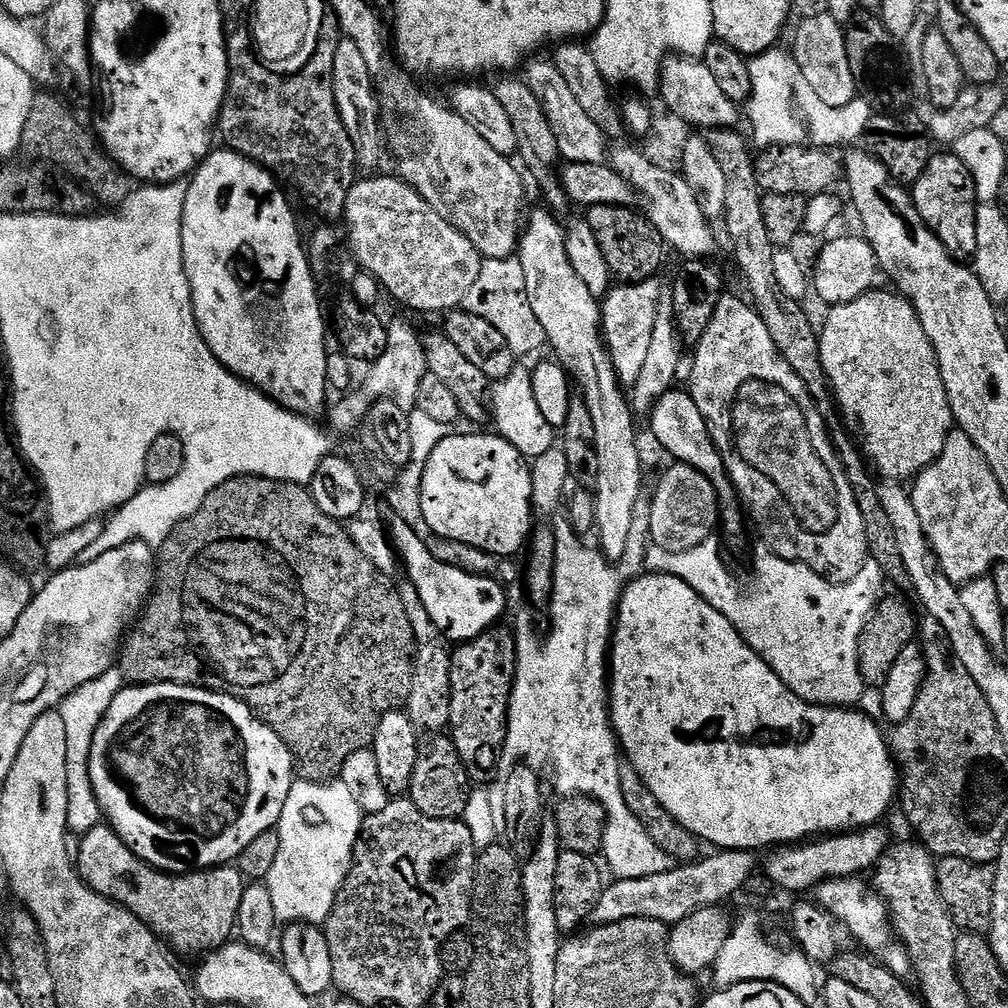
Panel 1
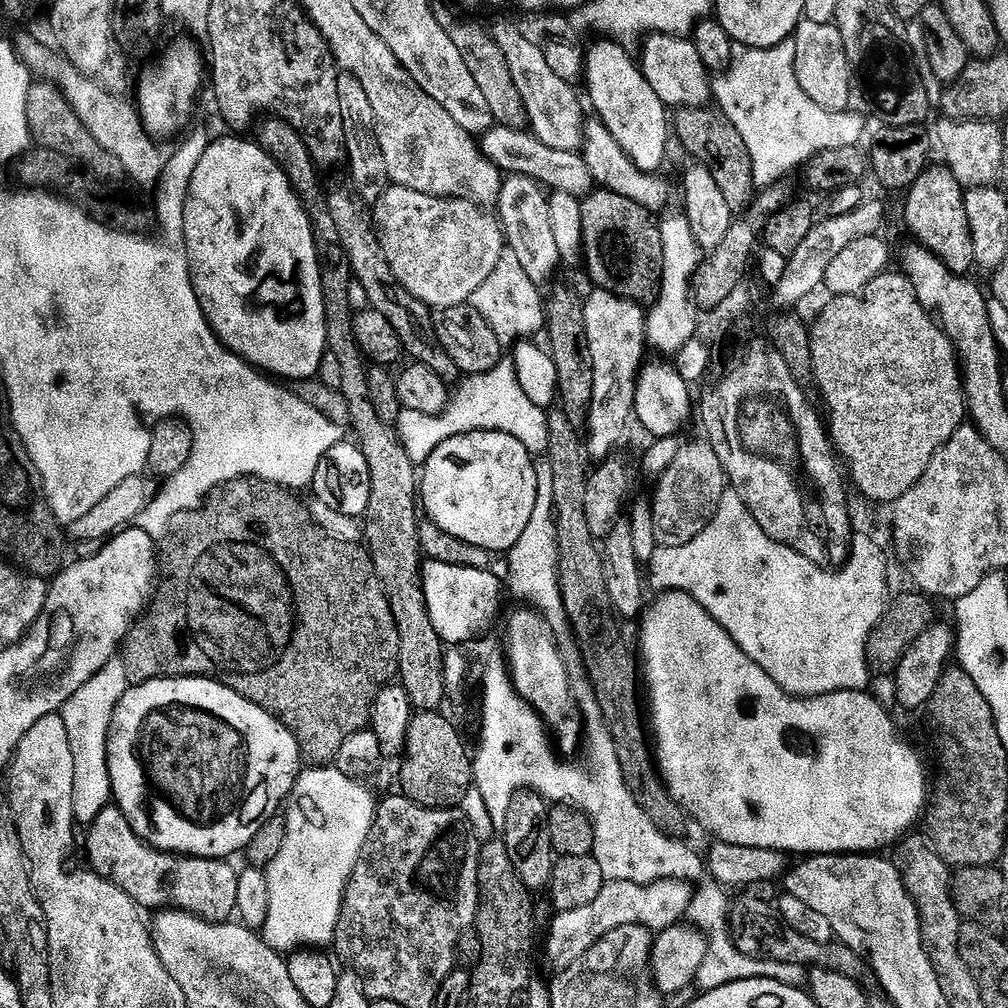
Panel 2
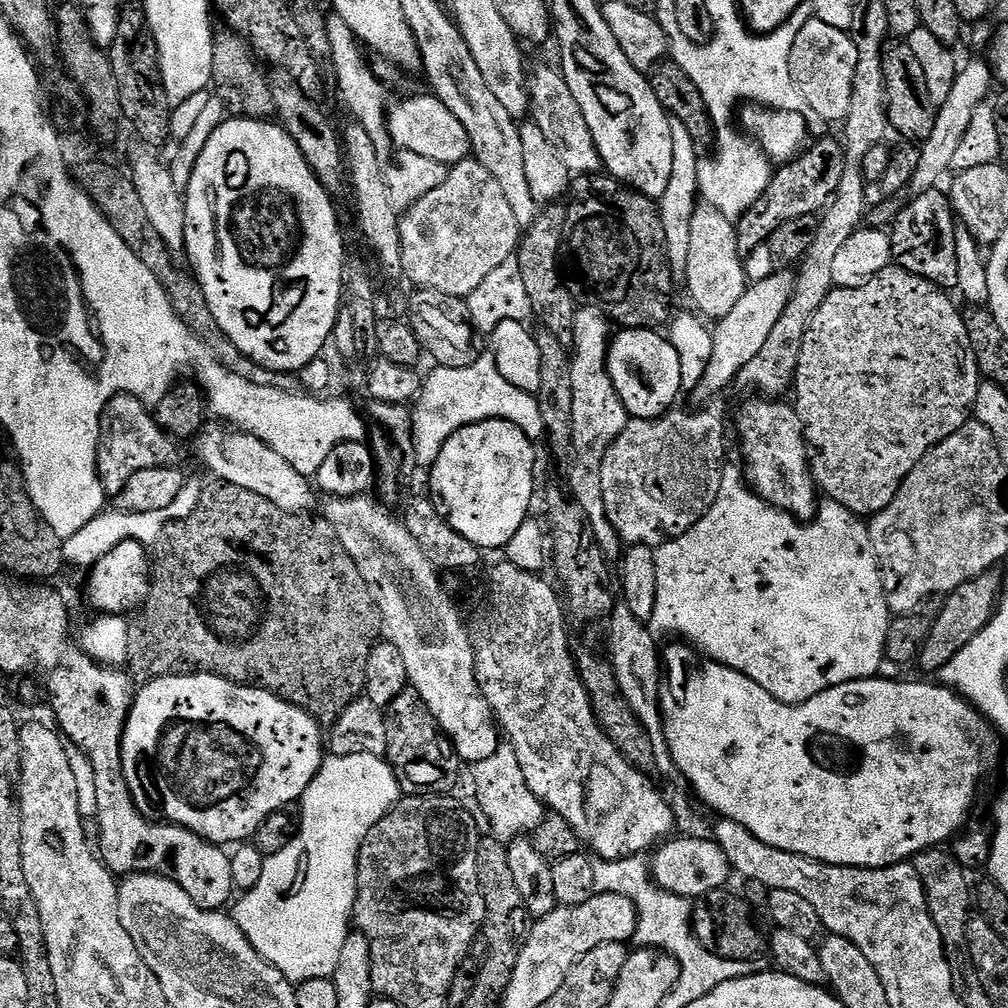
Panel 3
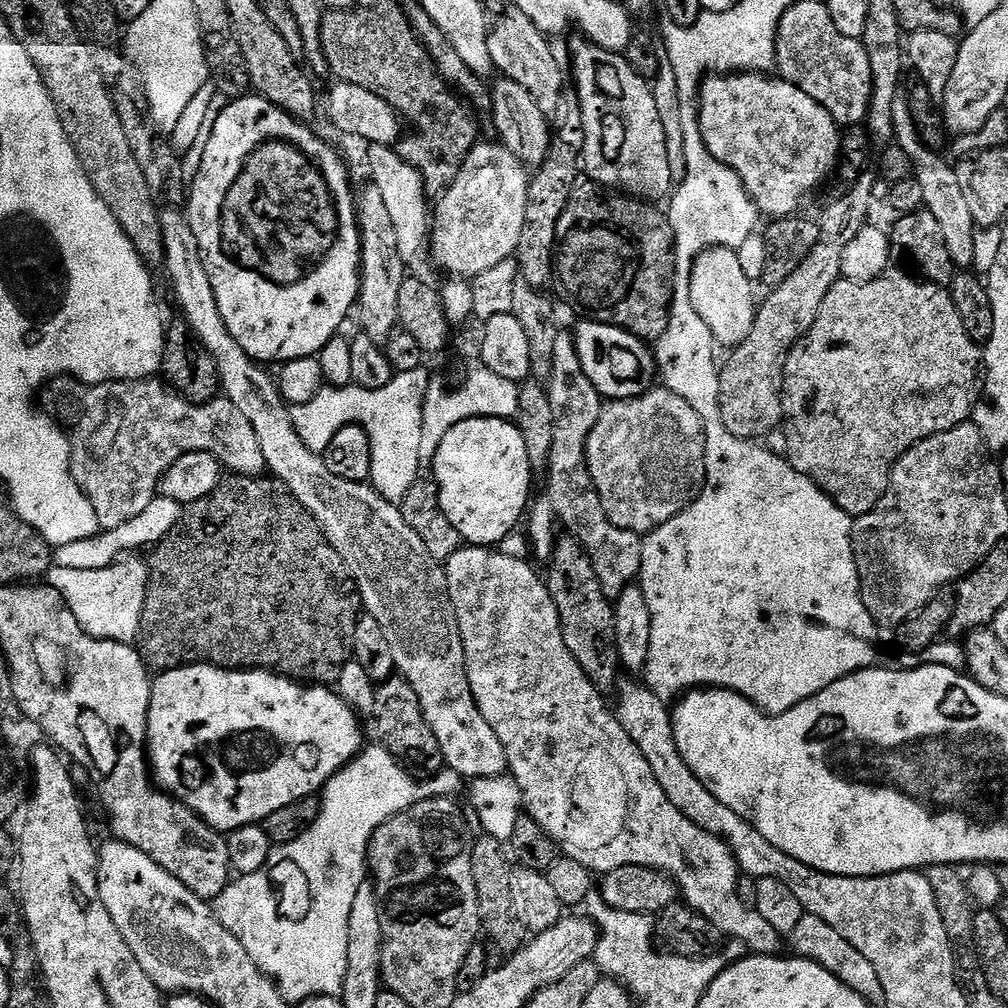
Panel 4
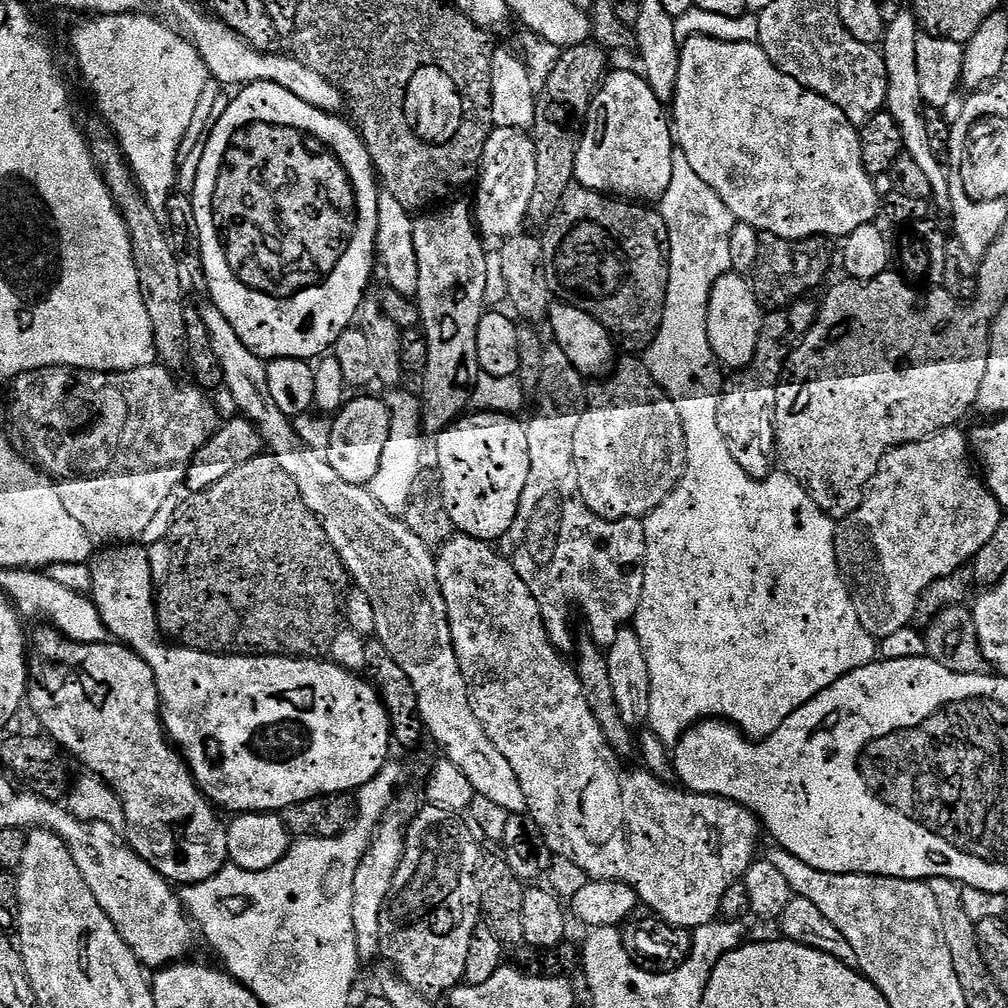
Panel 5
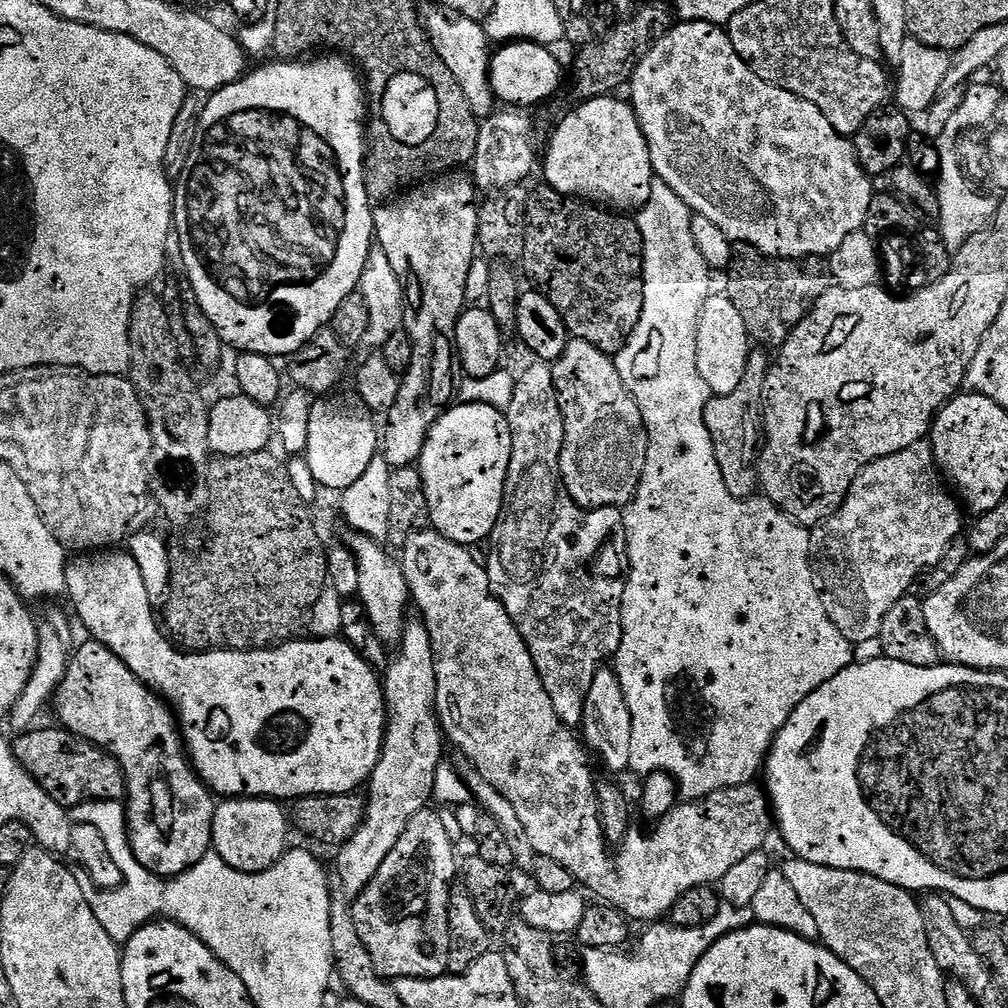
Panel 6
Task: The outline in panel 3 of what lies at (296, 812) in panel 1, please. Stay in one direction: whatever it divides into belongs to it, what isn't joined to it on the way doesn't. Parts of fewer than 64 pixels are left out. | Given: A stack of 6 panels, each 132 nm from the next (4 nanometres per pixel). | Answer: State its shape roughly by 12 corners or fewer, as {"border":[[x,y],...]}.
{"border":[[329,755],[233,920],[299,986],[335,977],[383,755]]}

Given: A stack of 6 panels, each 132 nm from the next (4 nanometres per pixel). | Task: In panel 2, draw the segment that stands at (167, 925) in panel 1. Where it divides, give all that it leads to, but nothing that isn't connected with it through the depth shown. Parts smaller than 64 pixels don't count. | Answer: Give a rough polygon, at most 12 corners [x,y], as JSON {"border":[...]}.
{"border":[[104,808],[87,832],[91,871],[145,909],[192,900],[228,922],[231,863],[161,852]]}

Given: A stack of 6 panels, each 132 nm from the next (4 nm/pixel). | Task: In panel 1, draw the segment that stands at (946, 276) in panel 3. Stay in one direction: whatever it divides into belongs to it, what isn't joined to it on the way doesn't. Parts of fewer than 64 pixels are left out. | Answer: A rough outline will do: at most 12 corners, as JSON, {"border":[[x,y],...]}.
{"border":[[948,150],[911,185],[953,260],[978,250],[974,178]]}

